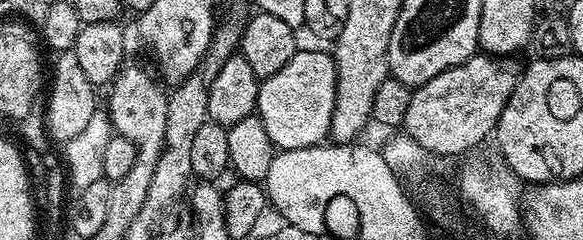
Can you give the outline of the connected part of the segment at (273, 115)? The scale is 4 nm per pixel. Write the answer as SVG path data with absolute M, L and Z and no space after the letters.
M299 51L289 59L289 63L285 63L285 67L281 67L281 71L273 71L269 79L258 82L253 116L265 127L269 143L276 150L309 149L323 137L332 80L333 72L326 56Z

